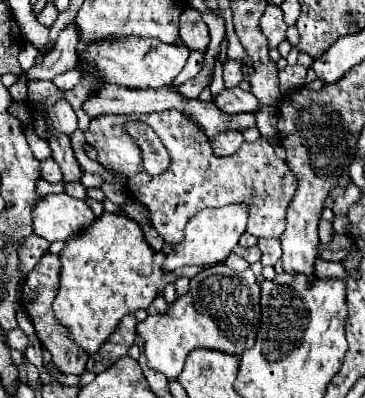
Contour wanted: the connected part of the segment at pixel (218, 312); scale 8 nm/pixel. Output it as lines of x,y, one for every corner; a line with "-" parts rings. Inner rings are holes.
214,265
196,275
190,281
190,291
178,297
164,315
152,315
138,323
136,331
144,339
144,355
148,367
176,379
184,367
186,355
196,347
208,347
224,353
240,355
250,349
260,325
260,285
248,267
242,273
230,267
-
194,283
196,283
196,307
194,307

